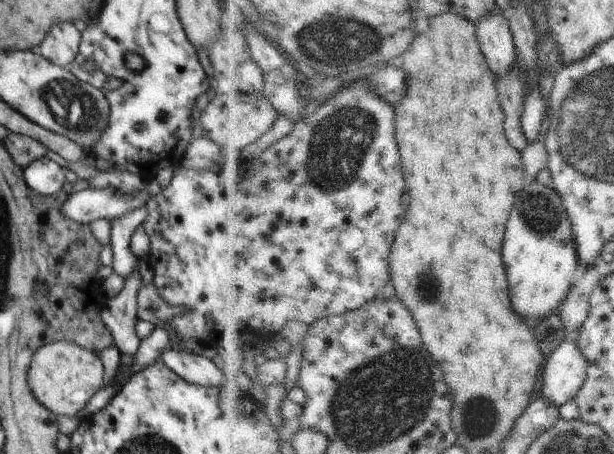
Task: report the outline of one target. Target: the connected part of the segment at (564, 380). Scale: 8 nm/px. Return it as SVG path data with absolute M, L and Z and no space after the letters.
M565 341L544 366L542 397L552 400L559 408L576 402L589 378L589 362L578 343Z

